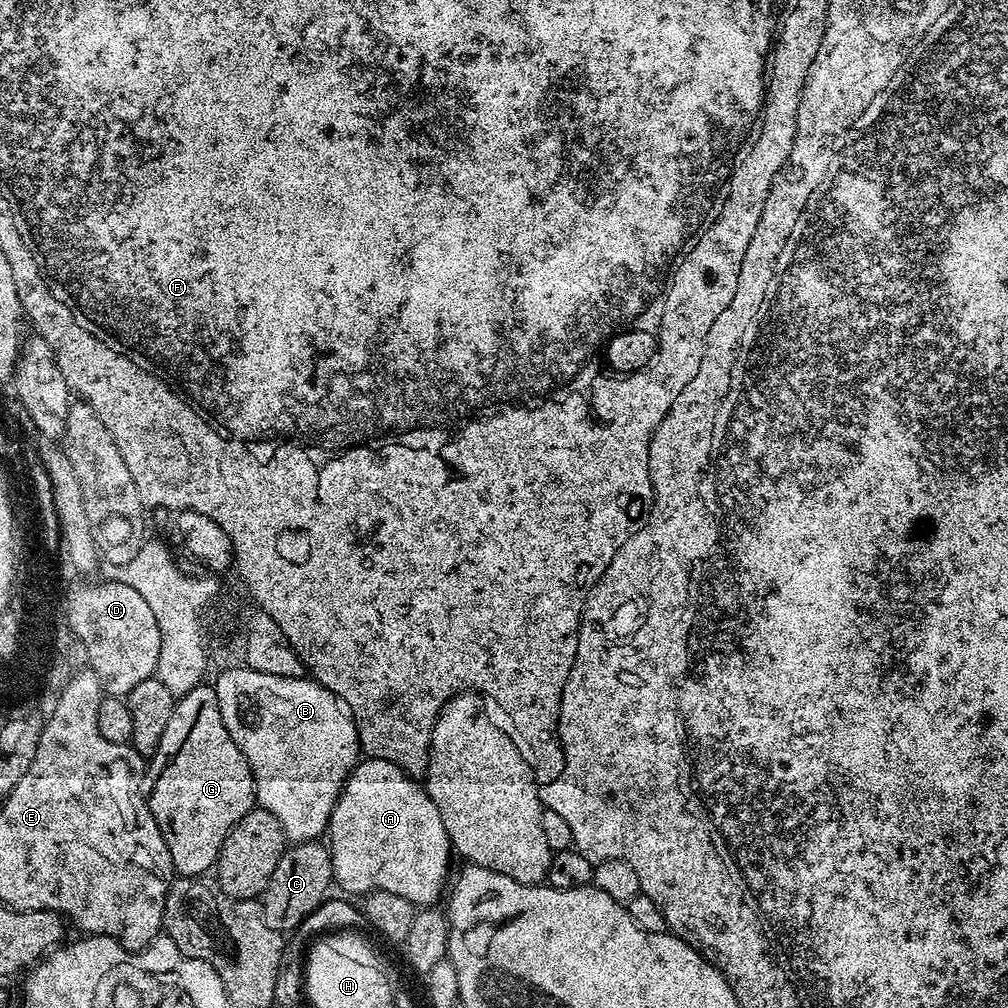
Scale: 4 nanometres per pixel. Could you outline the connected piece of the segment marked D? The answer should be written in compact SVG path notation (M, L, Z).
M107 578L97 588L75 587L71 594L71 622L83 636L82 652L88 655L87 667L99 678L100 687L107 695L127 697L138 682L155 677L162 634L150 602L138 590Z

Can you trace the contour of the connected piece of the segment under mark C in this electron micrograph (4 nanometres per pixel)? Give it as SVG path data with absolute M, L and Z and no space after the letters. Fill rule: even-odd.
M307 840L305 844L293 843L285 847L278 866L274 866L274 874L270 874L268 889L262 897L266 926L281 934L293 933L325 901L329 895L328 887L333 887L333 884L332 854L323 843Z

